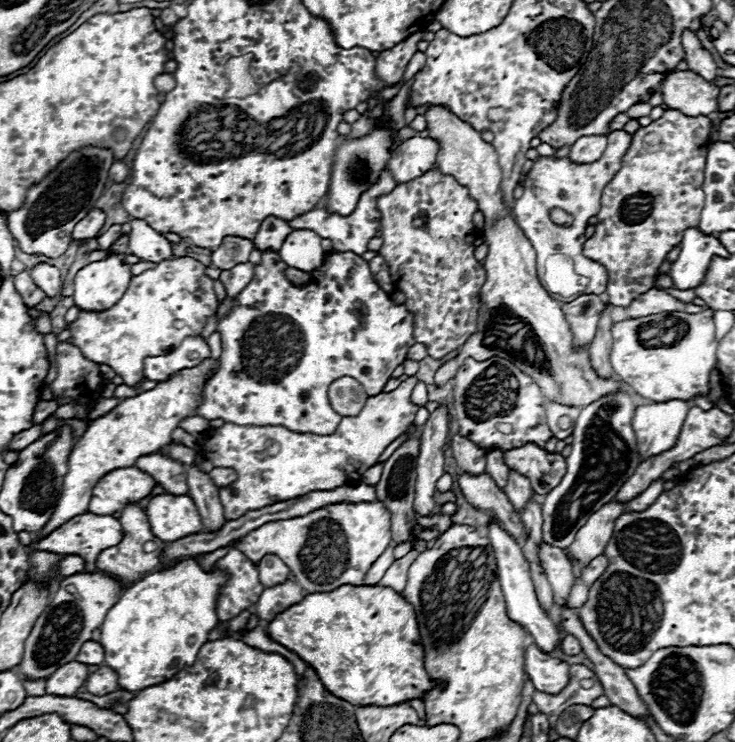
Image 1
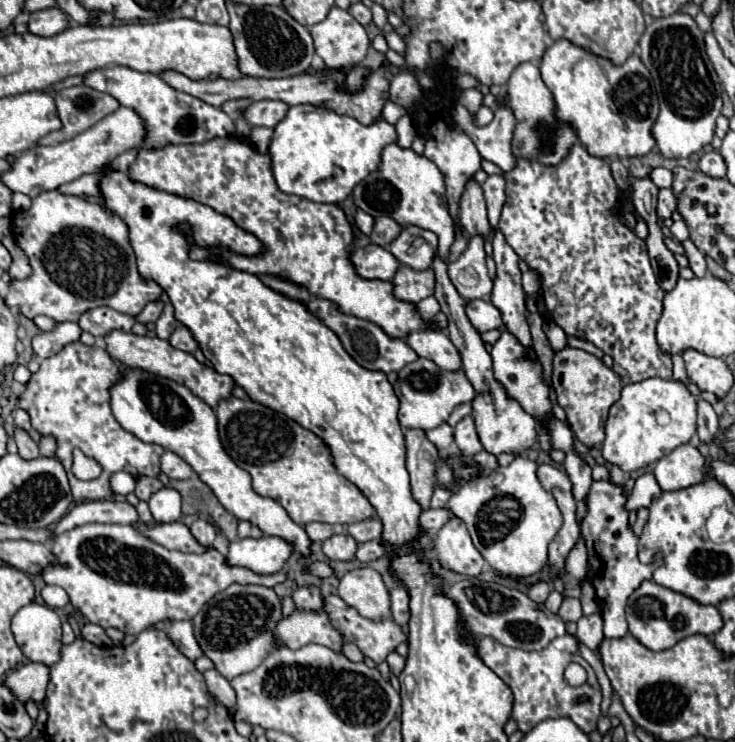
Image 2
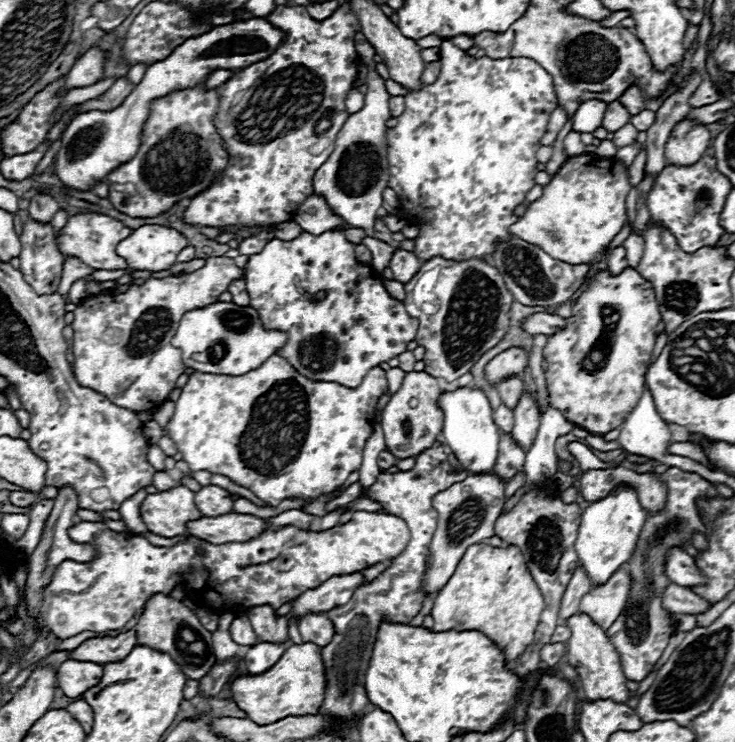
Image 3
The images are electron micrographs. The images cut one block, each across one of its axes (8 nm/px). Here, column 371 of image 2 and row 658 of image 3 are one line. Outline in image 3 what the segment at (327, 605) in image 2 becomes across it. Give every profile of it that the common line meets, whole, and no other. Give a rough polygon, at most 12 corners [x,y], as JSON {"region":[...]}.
{"region":[[668,468],[628,564],[628,604],[606,630],[624,678],[650,674],[676,626],[662,608],[670,546],[706,532],[704,478]]}

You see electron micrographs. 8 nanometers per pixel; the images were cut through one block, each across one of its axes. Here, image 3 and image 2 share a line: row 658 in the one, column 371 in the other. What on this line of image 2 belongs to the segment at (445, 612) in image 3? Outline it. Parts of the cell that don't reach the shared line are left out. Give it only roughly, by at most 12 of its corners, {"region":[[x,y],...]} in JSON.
{"region":[[240,398],[216,416],[254,492],[296,524],[352,524],[372,504],[330,450]]}

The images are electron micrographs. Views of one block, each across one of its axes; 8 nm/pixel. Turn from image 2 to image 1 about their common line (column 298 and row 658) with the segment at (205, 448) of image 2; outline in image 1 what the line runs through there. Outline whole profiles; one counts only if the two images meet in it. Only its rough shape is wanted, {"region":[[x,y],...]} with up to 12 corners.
{"region":[[538,650],[524,652],[524,672],[536,690],[556,694],[570,666]]}

